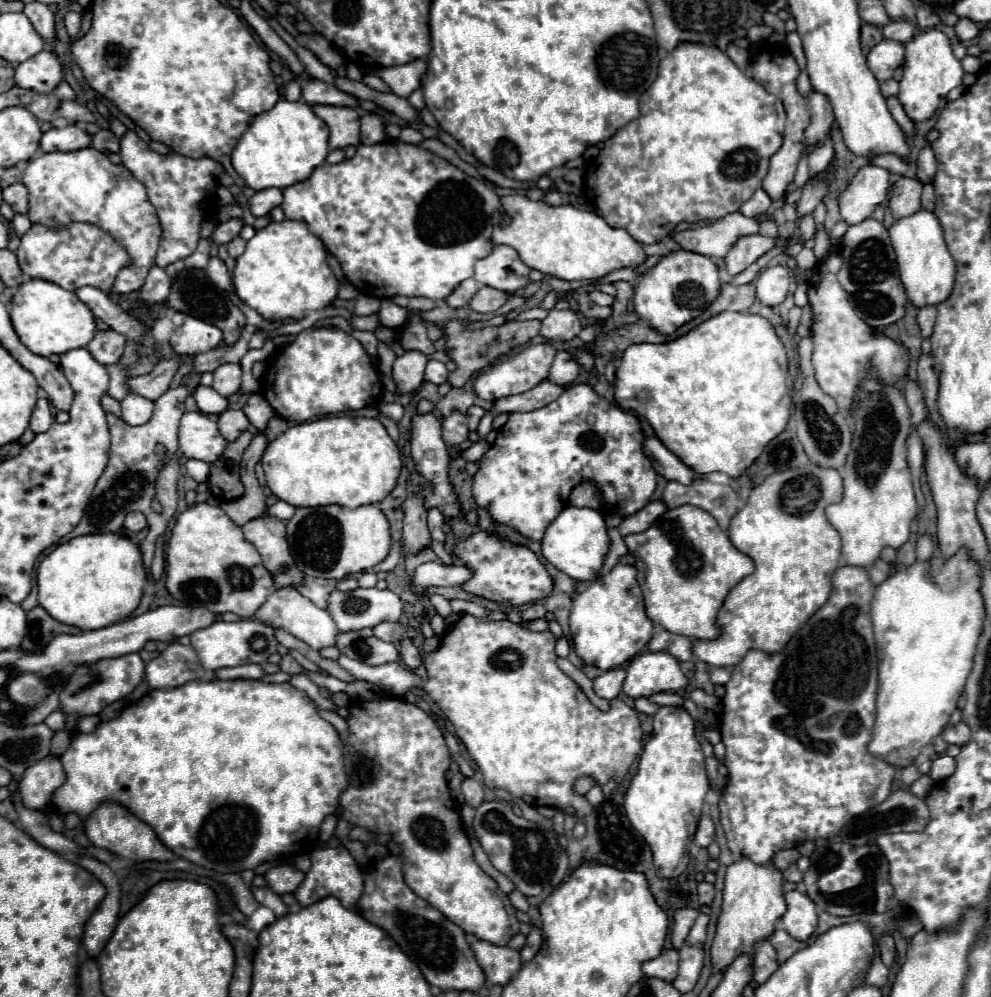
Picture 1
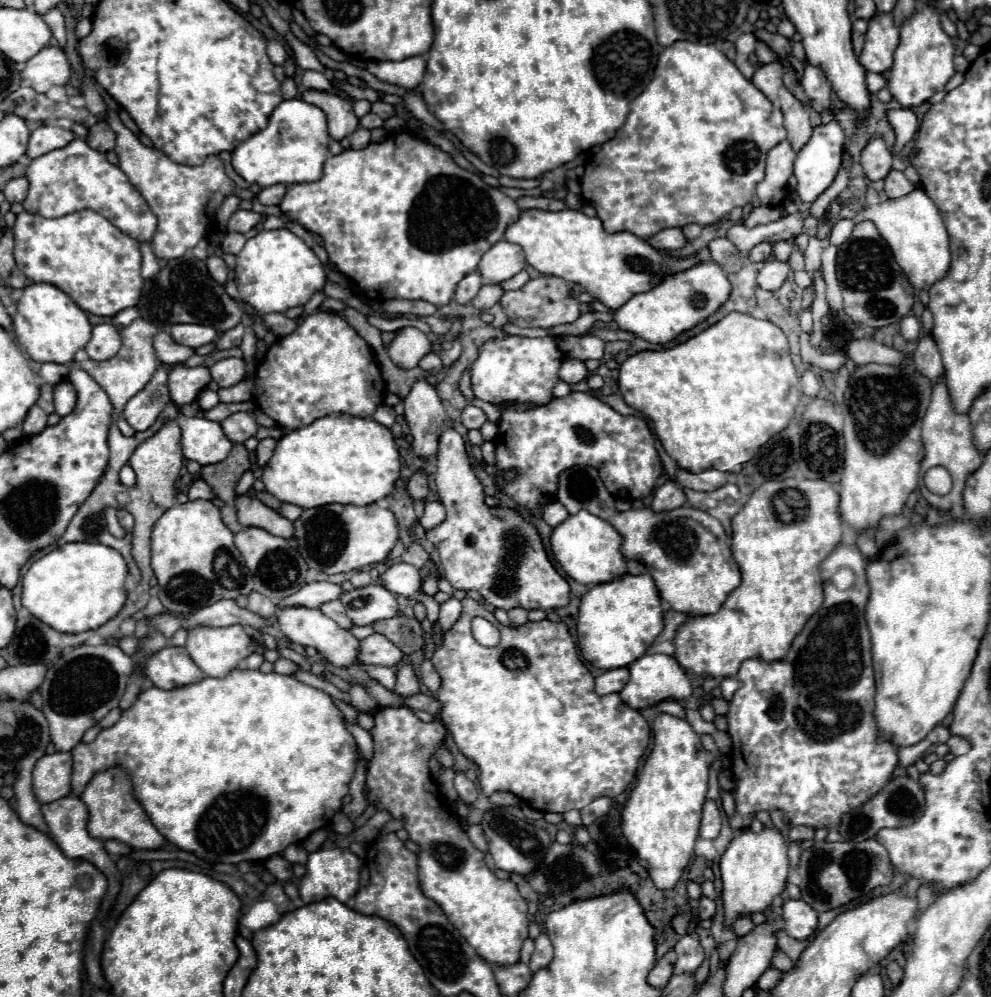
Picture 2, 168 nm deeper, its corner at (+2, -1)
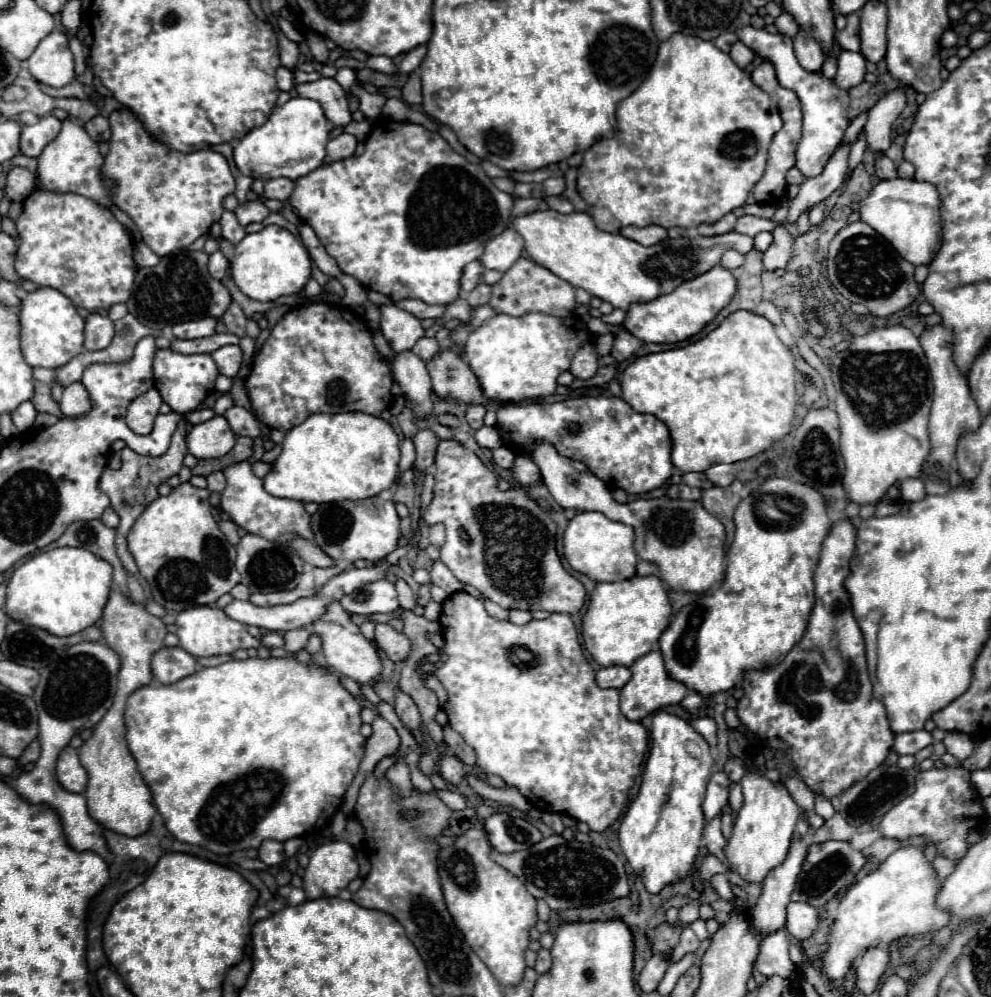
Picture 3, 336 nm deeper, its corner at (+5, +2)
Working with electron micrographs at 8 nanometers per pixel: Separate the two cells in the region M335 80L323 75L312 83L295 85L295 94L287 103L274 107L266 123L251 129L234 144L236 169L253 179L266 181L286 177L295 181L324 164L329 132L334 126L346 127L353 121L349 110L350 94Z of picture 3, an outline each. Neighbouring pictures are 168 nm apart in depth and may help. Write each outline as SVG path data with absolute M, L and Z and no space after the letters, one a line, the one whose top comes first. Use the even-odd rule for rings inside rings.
M321 76L312 83L302 83L294 86L294 93L299 97L317 101L323 108L332 126L346 127L353 121L352 112L349 110L349 92L334 78Z
M293 94L287 103L273 108L266 123L234 144L234 164L241 174L253 179L286 177L295 181L324 164L332 128L321 104Z

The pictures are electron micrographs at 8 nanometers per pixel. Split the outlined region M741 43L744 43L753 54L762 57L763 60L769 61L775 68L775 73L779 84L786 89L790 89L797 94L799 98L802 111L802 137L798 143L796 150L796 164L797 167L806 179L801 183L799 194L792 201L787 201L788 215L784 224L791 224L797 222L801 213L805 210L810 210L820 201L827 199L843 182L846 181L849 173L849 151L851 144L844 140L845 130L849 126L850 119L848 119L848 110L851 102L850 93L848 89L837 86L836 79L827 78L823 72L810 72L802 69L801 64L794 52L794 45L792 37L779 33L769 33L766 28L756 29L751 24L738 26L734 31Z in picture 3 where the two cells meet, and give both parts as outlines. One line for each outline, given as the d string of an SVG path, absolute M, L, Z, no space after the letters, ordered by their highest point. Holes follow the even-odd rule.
M751 24L738 26L734 33L741 43L753 51L753 54L773 65L781 86L797 94L802 111L802 137L796 150L794 167L797 167L806 178L819 175L829 157L833 156L837 145L844 140L845 130L849 126L848 110L851 102L849 90L837 86L836 79L827 78L823 72L802 69L794 52L792 37L781 32L769 33L766 28L756 29Z
M841 140L833 156L829 157L823 171L815 177L806 178L801 183L799 194L792 201L787 201L788 215L784 224L797 222L801 213L810 210L820 201L827 199L843 182L849 173L849 151L851 144Z

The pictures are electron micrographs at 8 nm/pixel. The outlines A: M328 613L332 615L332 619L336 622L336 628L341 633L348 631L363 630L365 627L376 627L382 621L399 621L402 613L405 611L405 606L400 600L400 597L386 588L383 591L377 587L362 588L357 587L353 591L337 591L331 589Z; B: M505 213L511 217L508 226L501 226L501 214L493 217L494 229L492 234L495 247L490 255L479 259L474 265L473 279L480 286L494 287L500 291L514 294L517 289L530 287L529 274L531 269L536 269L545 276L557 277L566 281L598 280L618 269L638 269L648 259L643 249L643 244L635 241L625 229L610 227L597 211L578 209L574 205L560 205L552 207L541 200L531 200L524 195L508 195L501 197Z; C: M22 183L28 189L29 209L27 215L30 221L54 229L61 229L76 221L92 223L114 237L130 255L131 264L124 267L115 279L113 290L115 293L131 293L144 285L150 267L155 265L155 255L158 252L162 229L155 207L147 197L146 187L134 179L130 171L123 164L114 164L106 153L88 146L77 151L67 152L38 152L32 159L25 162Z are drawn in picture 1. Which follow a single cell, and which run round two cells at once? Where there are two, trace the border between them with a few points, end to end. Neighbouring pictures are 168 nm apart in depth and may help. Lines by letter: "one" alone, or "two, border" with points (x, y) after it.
A: one
B: two, border (495, 245), (509, 245), (530, 269)
C: one

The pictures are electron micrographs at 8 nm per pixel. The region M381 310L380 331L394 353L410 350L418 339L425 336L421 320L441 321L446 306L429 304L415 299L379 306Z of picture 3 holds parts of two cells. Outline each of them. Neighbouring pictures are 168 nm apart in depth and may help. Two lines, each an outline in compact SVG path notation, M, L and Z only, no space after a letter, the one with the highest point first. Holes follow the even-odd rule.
M403 299L396 302L396 305L400 307L400 309L409 311L409 313L412 313L412 315L419 320L434 319L436 321L441 321L446 310L446 306L429 304L415 299Z
M396 302L379 306L380 331L394 353L410 350L418 339L425 336L421 320L409 311L400 309Z

